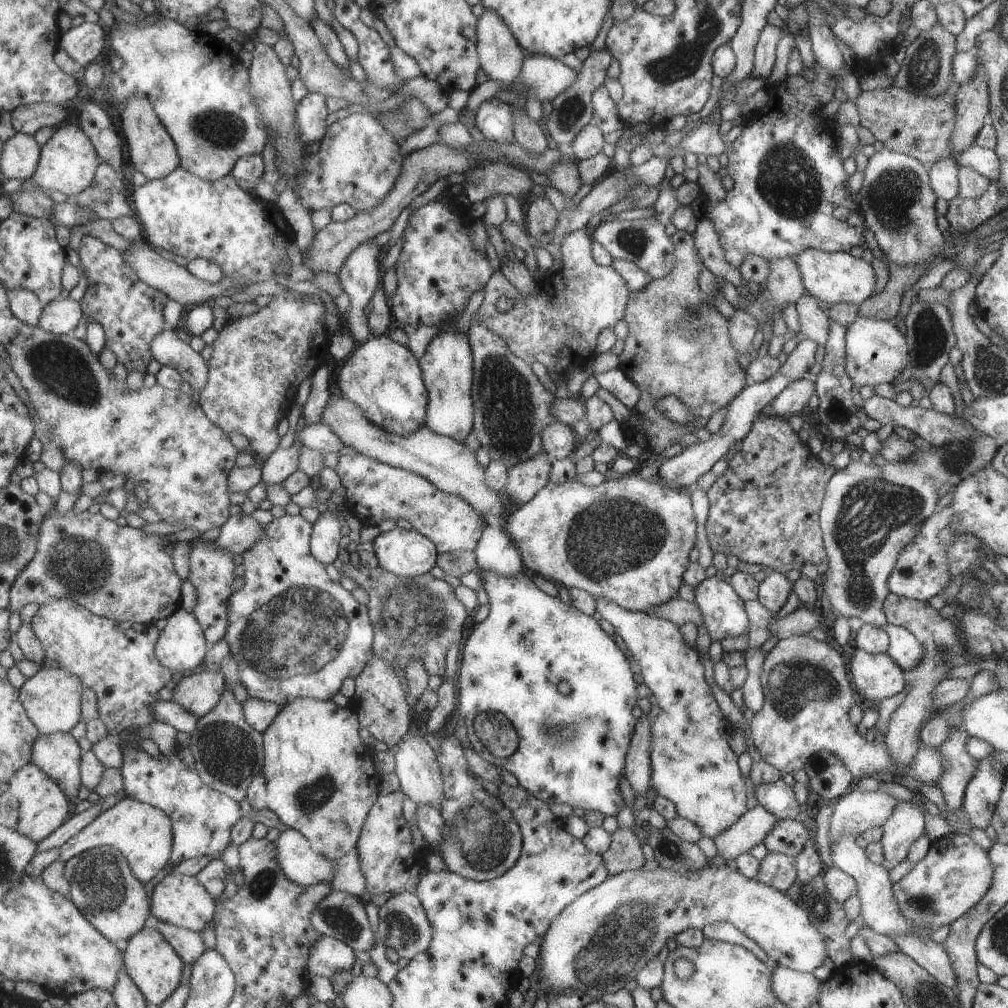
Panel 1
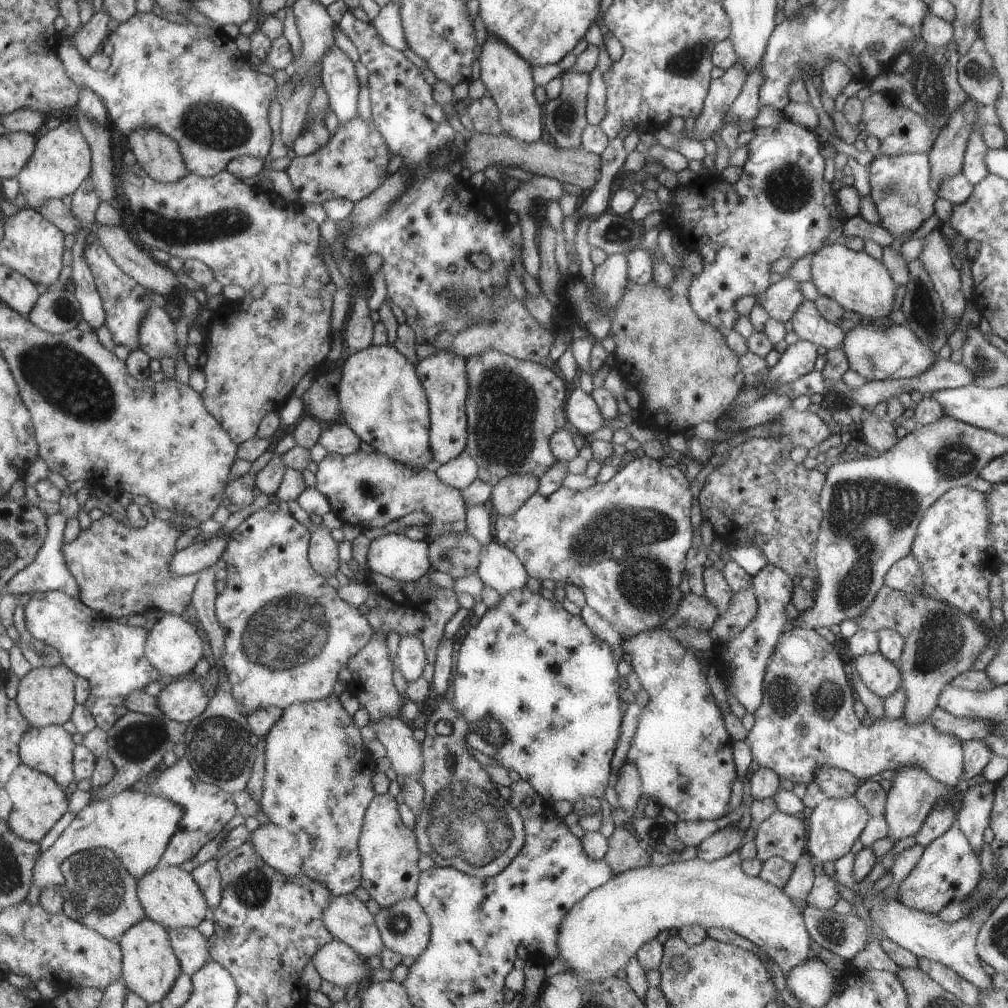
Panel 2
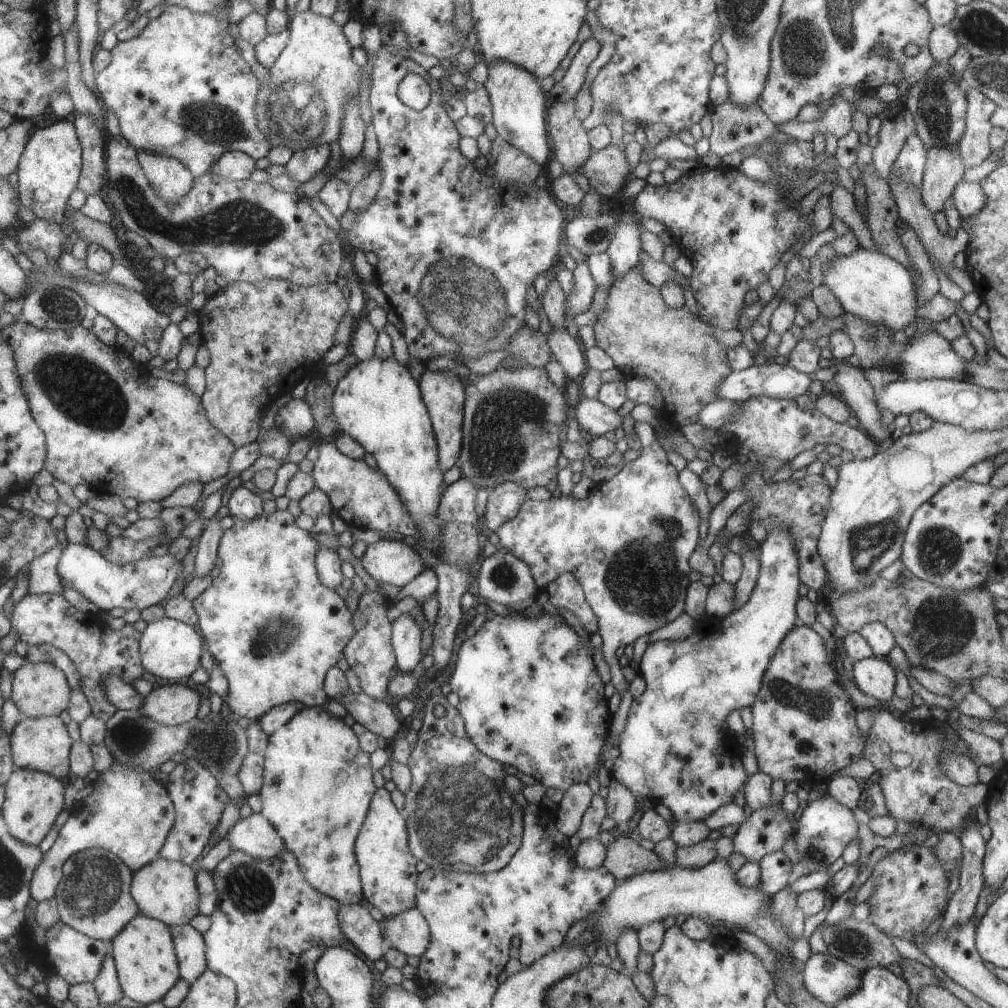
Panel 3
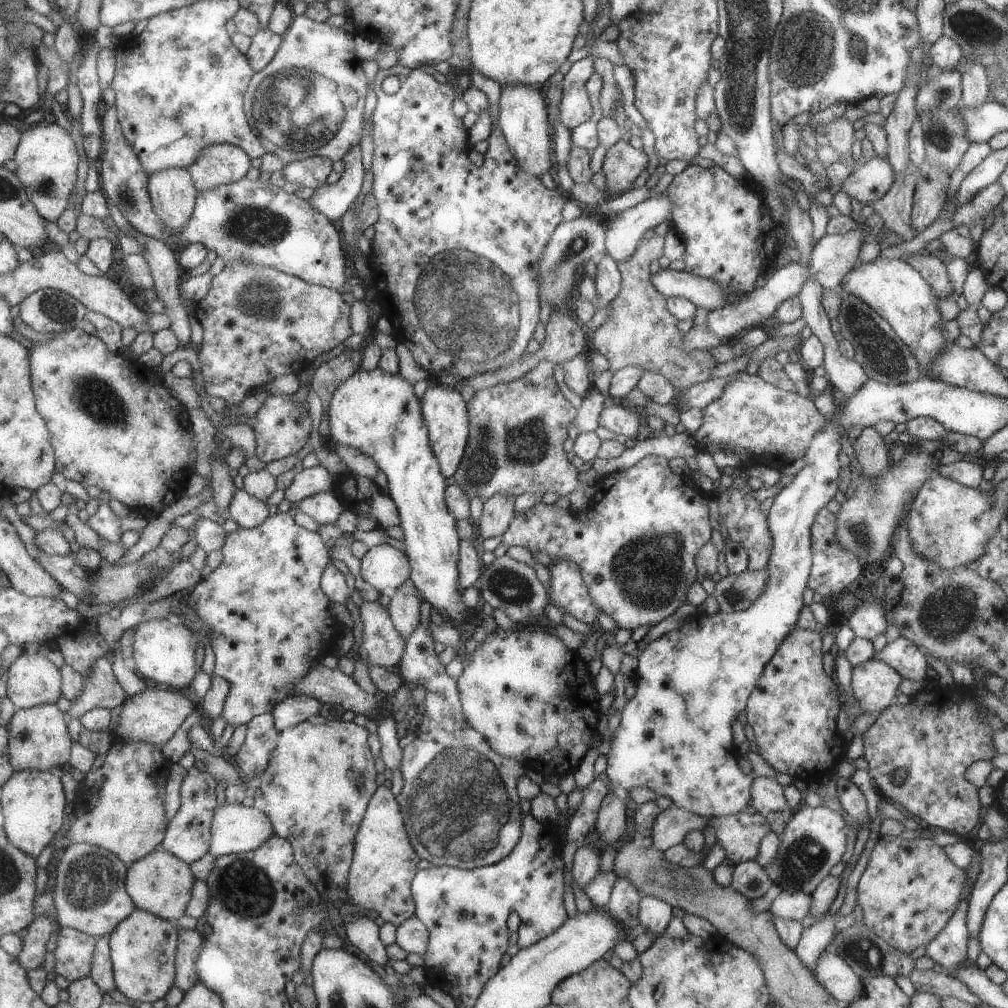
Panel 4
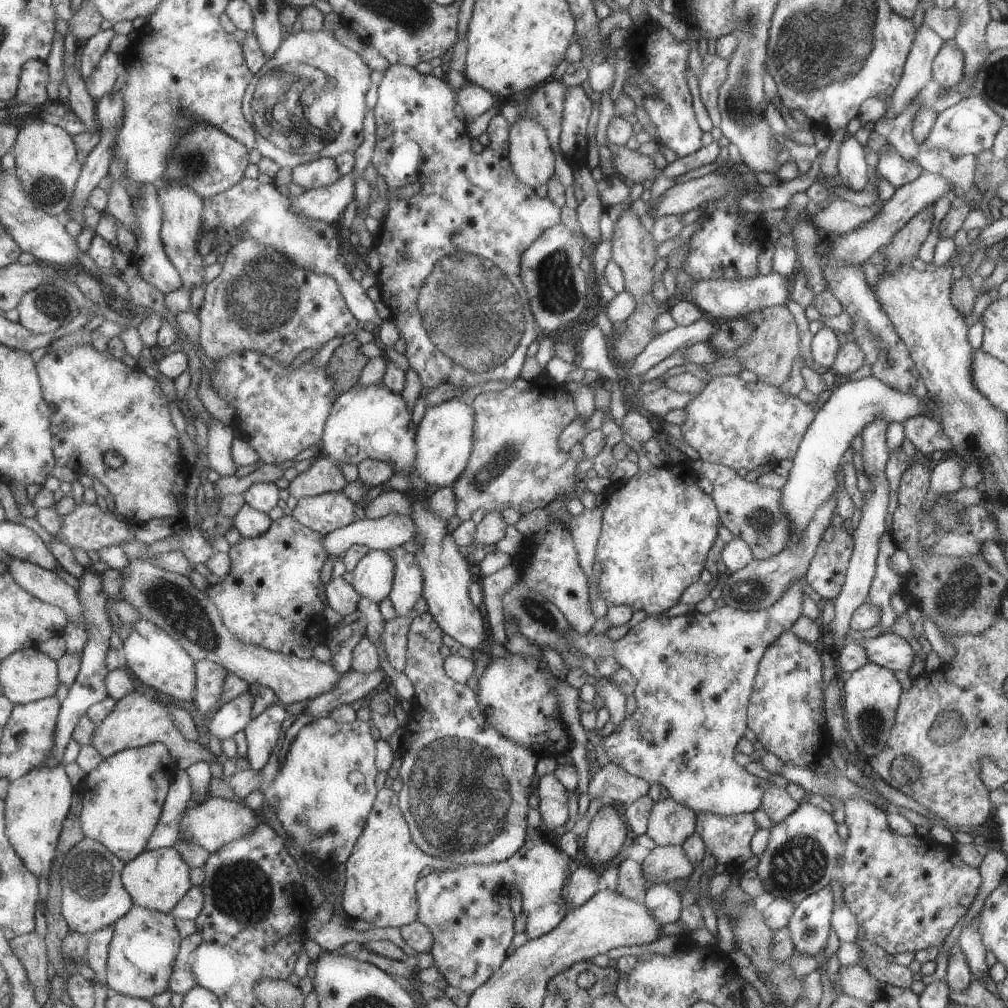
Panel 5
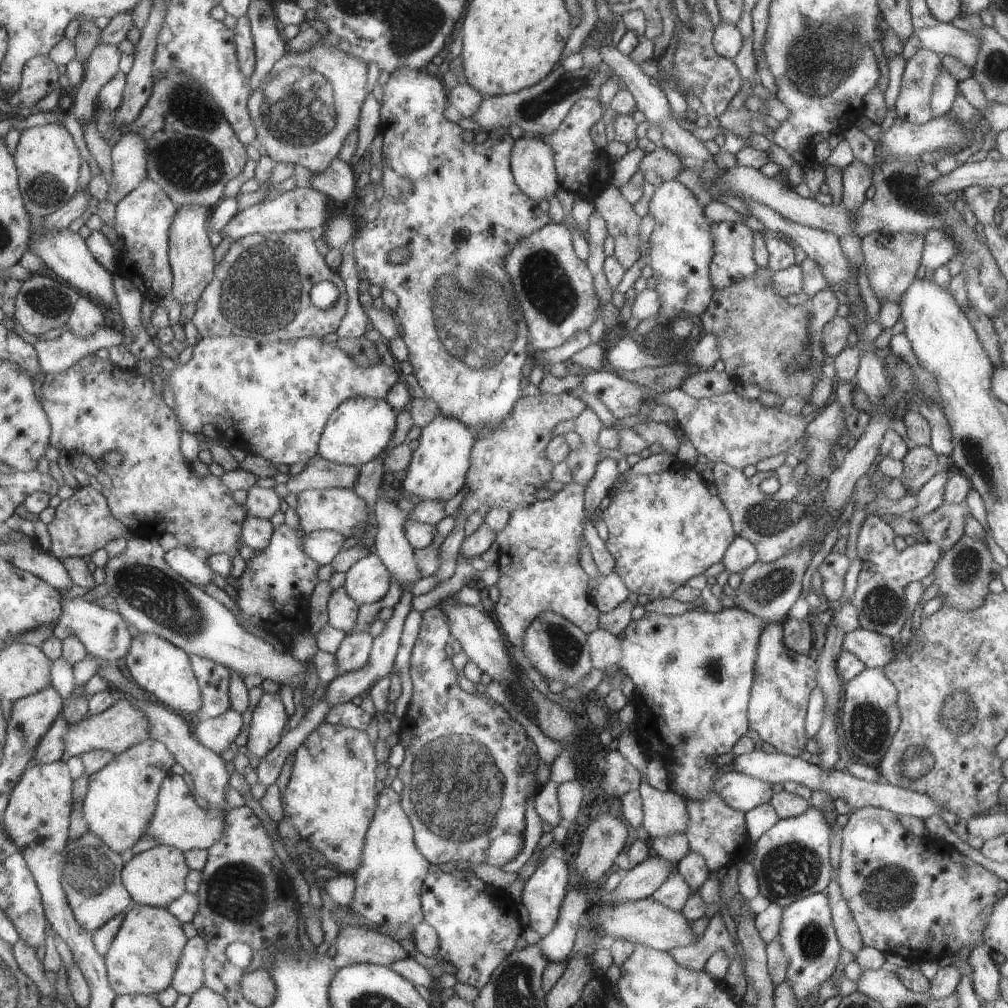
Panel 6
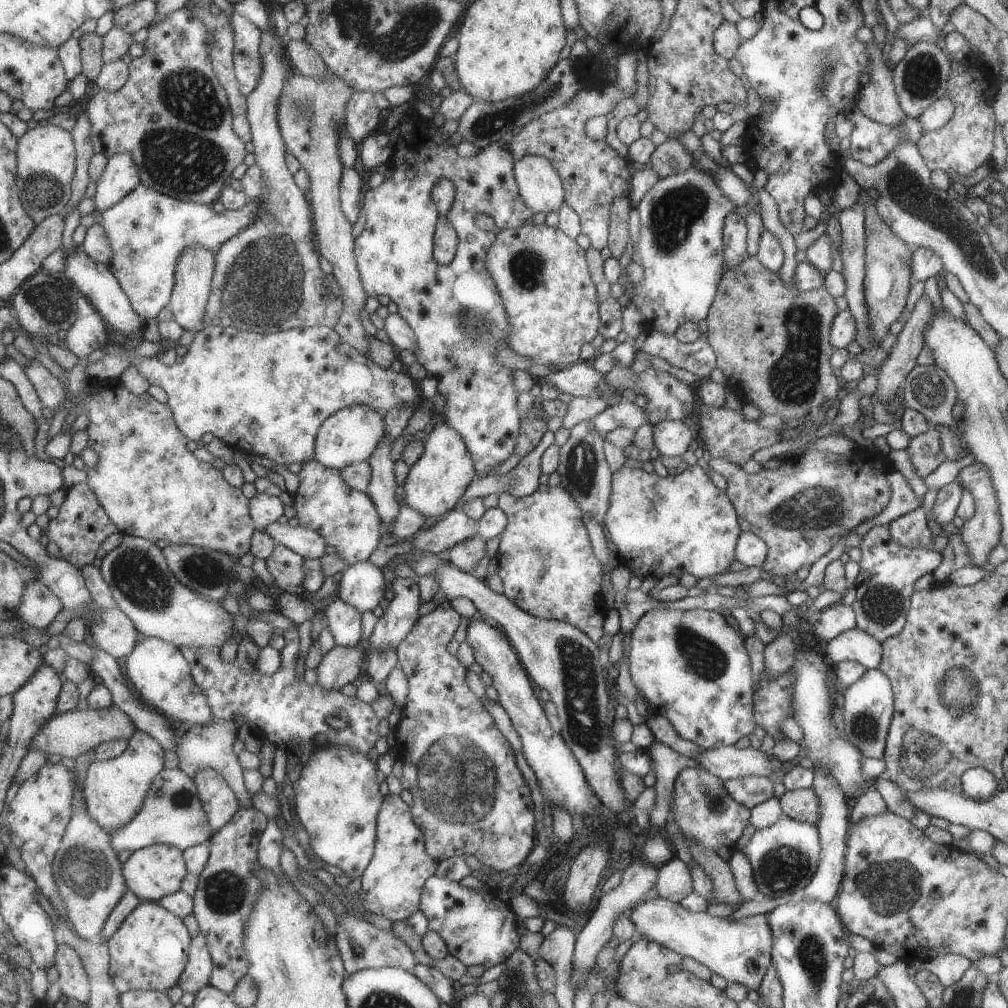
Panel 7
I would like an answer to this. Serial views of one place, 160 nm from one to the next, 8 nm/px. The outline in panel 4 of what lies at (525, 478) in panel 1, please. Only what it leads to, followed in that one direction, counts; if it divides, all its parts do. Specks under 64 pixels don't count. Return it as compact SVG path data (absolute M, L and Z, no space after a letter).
M503 493L494 494L482 505L482 513L475 523L481 538L503 534L514 517L514 499Z

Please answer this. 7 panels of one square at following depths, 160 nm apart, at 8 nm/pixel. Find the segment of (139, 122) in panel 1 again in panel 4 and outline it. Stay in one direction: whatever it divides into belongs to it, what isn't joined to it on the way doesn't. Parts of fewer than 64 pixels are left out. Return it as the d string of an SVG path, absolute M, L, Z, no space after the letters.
M183 167L161 169L148 175L148 193L156 215L174 233L189 220L196 194L193 179Z

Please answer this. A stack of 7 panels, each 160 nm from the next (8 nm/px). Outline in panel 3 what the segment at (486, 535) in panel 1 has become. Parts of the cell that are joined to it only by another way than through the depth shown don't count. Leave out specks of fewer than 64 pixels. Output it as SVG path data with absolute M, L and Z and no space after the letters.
M506 550L483 558L475 577L478 599L510 608L515 603L536 598L537 586L529 566Z

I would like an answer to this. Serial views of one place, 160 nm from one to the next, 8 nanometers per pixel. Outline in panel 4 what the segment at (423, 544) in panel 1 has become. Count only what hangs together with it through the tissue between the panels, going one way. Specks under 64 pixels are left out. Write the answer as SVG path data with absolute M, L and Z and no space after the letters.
M386 543L369 547L360 558L360 575L381 594L402 585L410 574L410 564L404 551Z

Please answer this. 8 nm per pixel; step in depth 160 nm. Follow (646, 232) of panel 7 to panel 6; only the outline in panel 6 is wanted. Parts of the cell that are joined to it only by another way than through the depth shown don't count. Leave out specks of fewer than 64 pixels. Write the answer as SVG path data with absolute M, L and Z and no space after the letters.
M675 179L654 188L648 202L648 213L654 218L654 227L648 238L648 266L657 279L655 290L660 298L660 314L666 316L667 324L679 316L699 318L705 312L714 289L708 275L712 255L710 220L693 193Z

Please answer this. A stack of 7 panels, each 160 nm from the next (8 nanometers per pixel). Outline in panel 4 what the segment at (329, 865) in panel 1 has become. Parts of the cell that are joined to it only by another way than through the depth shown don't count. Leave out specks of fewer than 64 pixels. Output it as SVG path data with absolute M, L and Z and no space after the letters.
M224 804L222 808L217 806L214 808L214 815L210 824L208 851L214 857L229 853L244 853L255 850L273 835L274 832L269 819L257 808L257 805L245 807L243 804Z

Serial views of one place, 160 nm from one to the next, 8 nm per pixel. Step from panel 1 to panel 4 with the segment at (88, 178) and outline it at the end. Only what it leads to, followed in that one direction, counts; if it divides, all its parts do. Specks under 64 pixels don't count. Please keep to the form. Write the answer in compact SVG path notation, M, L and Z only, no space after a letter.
M41 121L22 133L15 154L15 172L24 183L29 198L36 204L37 210L46 221L57 222L63 216L63 212L68 210L69 198L79 178L77 174L81 154L73 136L59 124Z

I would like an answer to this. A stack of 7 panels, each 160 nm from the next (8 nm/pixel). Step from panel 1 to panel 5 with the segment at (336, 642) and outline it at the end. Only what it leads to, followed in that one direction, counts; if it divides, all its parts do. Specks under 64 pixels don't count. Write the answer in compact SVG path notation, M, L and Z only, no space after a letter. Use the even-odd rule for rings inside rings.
M283 515L282 517L271 521L269 528L267 528L263 534L254 536L253 538L241 537L237 543L230 546L230 550L226 552L230 558L230 572L227 572L227 576L220 578L219 583L208 584L205 587L204 593L216 606L225 628L232 633L240 643L260 646L269 652L293 655L301 660L311 658L311 650L315 645L325 644L325 638L330 630L330 626L326 624L325 617L322 615L323 608L325 608L326 605L326 598L324 584L319 580L319 571L326 566L323 561L328 554L323 548L322 540L322 534L319 534L306 526L300 525L291 515ZM247 690L227 704L221 705L214 712L214 715L206 720L207 732L217 738L217 741L220 741L232 737L237 731L241 731L252 718L253 697Z

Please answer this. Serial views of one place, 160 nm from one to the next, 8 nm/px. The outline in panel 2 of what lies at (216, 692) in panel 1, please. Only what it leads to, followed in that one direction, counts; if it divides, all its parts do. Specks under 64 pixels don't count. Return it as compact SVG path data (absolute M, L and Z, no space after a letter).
M186 679L163 685L156 700L163 717L185 724L199 716L208 704L200 682Z

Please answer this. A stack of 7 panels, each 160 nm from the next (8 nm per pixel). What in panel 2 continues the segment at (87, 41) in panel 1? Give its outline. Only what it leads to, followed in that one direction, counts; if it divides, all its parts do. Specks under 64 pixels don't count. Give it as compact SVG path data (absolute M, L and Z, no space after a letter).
M99 3L99 11L93 16L89 24L84 24L79 34L73 36L74 46L79 50L81 57L89 61L101 48L103 42L109 39L109 12Z

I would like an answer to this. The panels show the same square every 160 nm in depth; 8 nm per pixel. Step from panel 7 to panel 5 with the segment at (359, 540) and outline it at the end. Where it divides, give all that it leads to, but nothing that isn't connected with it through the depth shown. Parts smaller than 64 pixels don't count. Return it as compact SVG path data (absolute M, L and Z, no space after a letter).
M341 491L301 497L296 500L291 516L300 525L324 536L357 520L353 517L354 504Z

